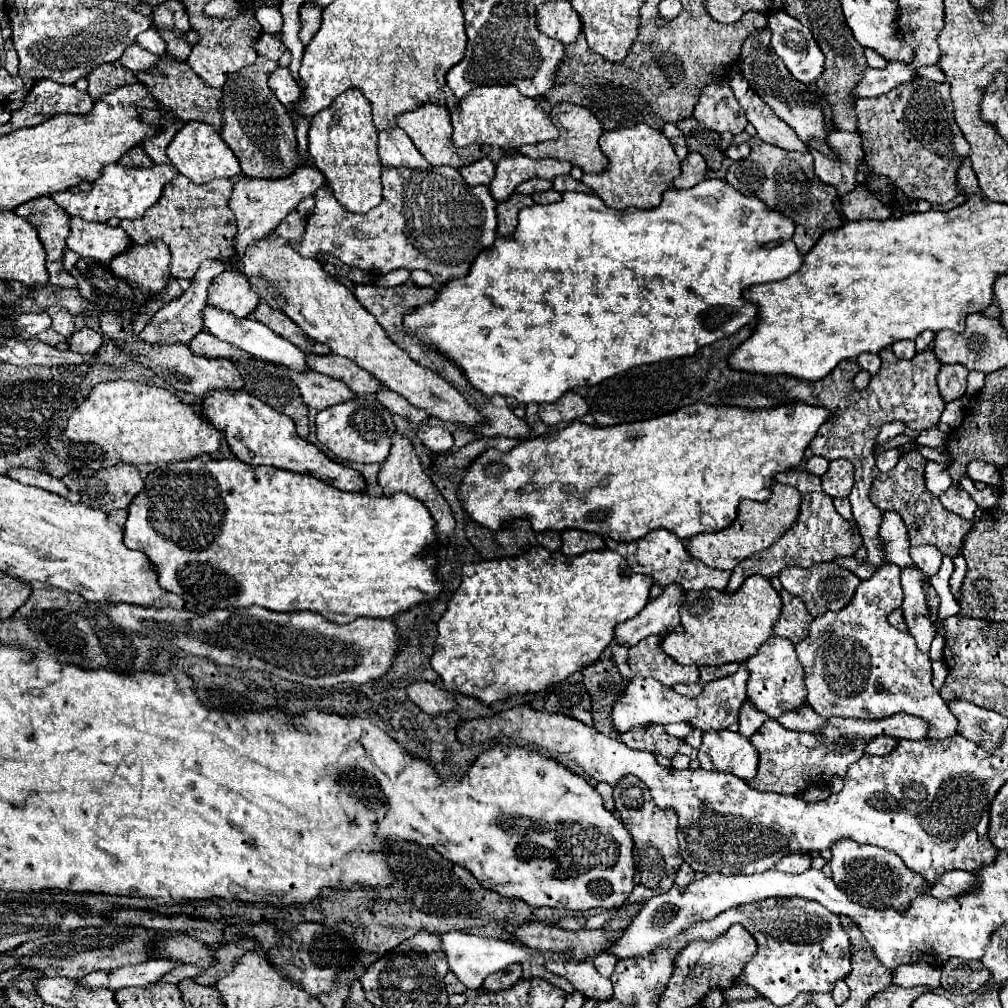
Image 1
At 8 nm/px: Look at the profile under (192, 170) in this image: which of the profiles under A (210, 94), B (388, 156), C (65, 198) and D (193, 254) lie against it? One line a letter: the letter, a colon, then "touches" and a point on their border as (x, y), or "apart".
A: touches (204, 123)
B: apart
C: touches (174, 167)
D: touches (204, 183)

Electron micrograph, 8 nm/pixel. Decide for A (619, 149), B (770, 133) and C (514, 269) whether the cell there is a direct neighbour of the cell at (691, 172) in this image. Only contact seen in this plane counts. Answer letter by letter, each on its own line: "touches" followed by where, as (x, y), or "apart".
A: touches (678, 174)
B: apart
C: touches (689, 187)

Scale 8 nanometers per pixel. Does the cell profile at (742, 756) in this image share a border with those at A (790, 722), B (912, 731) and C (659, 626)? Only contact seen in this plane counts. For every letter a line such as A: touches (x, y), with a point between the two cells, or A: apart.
A: apart
B: touches (758, 757)
C: apart

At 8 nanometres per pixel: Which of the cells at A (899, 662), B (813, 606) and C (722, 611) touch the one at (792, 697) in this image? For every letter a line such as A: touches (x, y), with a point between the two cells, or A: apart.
A: touches (802, 671)
B: apart
C: touches (758, 648)

